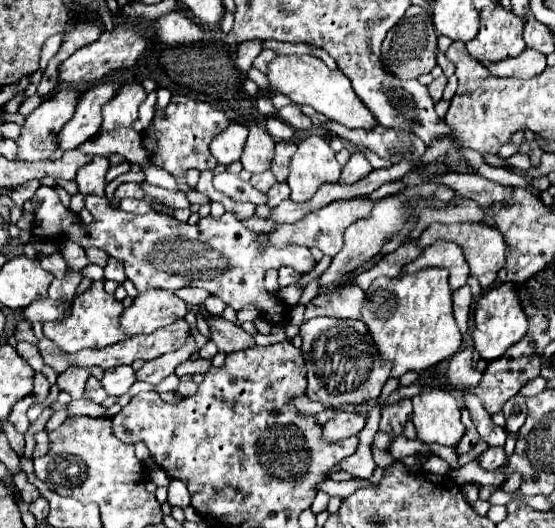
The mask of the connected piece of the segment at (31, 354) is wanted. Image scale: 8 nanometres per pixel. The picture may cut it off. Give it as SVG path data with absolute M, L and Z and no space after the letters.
M20 341L18 347L16 347L16 351L18 351L18 355L20 355L24 361L28 361L28 363L34 367L34 371L42 371L42 373L46 375L46 379L48 379L50 385L56 383L56 377L58 377L58 375L54 375L54 371L52 371L52 369L42 361L42 357L40 357L38 349L34 347L34 343Z

